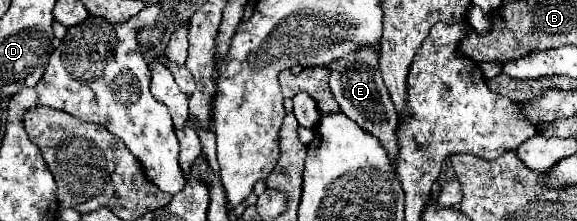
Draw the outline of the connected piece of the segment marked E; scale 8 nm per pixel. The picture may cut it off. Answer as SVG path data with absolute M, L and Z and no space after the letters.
M363 49L357 53L345 55L343 59L329 65L329 73L331 73L329 83L331 83L331 91L333 91L335 99L339 101L341 113L345 113L359 127L363 127L365 131L375 135L379 139L379 143L383 143L389 163L395 171L395 163L397 163L397 155L399 155L399 145L397 145L399 119L397 119L395 107L391 103L391 97L387 93L387 87L381 79L377 59L379 59L379 53L375 49Z

